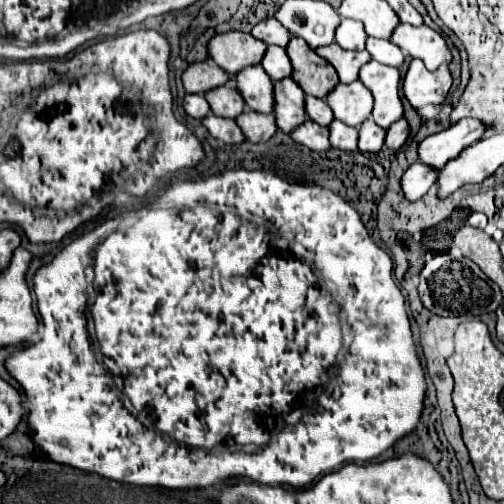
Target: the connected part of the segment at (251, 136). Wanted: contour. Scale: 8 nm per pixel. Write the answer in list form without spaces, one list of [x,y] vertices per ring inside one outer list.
[[[246,108],[242,116],[236,118],[236,122],[242,128],[246,140],[250,142],[266,142],[278,132],[278,126],[272,114],[258,114],[252,108]]]

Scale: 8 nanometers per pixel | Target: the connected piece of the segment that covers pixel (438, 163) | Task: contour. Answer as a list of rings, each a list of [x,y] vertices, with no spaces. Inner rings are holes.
[[[462,118],[450,128],[426,136],[418,148],[420,160],[432,168],[444,168],[452,158],[456,158],[464,148],[482,140],[488,132],[488,126],[474,118]]]

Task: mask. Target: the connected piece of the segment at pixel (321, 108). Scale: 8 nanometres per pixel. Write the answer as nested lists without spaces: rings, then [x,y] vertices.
[[[314,96],[306,98],[306,114],[310,116],[310,120],[314,120],[320,126],[328,126],[334,120],[334,114],[330,110],[330,106]]]

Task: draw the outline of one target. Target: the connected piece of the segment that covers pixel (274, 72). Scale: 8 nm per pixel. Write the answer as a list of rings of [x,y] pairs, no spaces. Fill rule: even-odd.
[[[268,46],[264,58],[262,58],[262,66],[266,70],[266,74],[278,82],[278,80],[284,80],[288,76],[292,76],[292,62],[286,54],[284,48],[278,48],[278,46]]]

